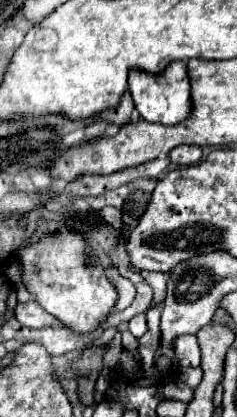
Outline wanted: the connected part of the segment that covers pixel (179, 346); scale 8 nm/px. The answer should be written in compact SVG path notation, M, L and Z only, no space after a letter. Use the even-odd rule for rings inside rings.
M196 335L179 336L174 341L174 353L178 357L178 361L186 367L198 367L200 365L200 347L198 347Z

